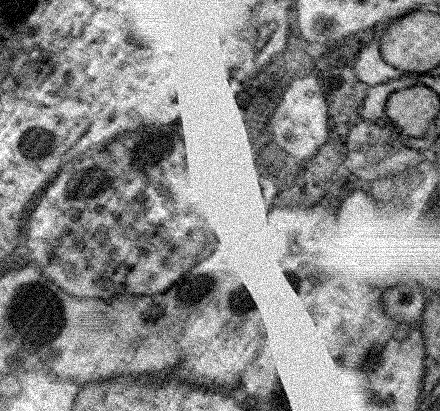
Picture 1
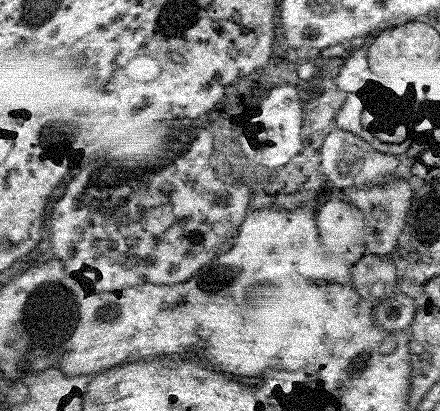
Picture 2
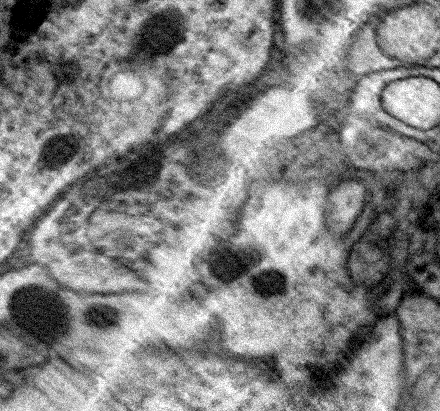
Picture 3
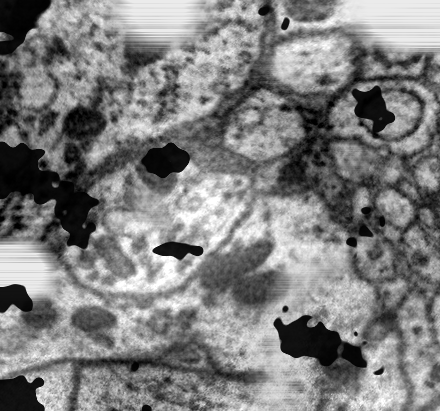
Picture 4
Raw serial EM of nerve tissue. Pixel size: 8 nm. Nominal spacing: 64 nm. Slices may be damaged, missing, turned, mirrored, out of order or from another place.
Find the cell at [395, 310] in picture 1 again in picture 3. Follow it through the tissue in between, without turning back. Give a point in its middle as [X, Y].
[385, 297]

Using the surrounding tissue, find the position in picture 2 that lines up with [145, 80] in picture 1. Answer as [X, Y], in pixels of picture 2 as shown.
[178, 65]

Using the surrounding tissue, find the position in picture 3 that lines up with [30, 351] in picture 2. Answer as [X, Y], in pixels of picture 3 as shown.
[30, 343]

